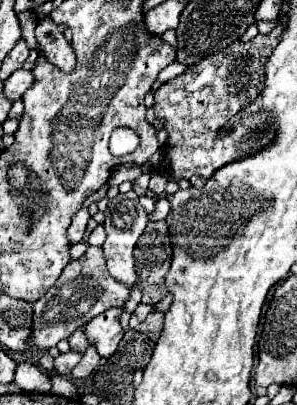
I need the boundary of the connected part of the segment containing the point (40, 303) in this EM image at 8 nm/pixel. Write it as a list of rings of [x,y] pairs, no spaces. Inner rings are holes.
[[[88,246],[82,258],[72,260],[64,268],[60,280],[48,290],[48,294],[44,294],[40,300],[34,302],[30,342],[36,350],[48,350],[56,346],[60,340],[68,338],[74,330],[84,328],[84,324],[88,324],[94,316],[114,306],[122,308],[128,298],[130,298],[130,288],[124,288],[124,284],[116,284],[116,280],[108,276],[108,268],[104,264],[100,248]]]

